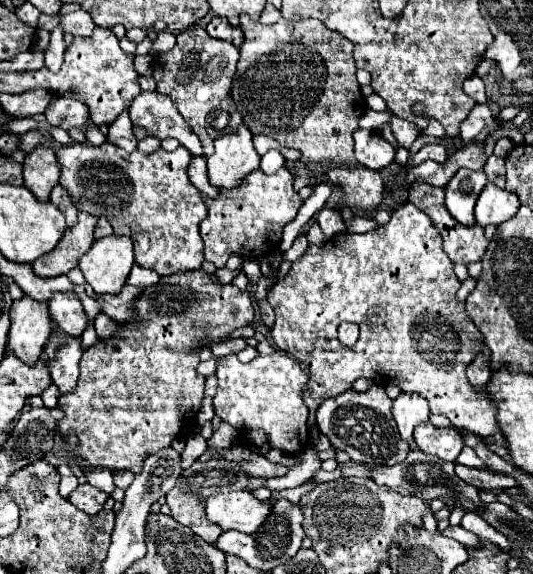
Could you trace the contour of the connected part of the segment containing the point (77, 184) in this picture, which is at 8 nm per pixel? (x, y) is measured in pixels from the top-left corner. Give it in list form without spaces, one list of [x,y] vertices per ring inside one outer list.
[[[71,142],[57,150],[57,160],[61,164],[61,180],[59,184],[69,192],[77,210],[89,212],[93,216],[105,216],[117,236],[129,236],[135,246],[135,262],[143,268],[151,268],[161,276],[199,270],[203,264],[203,240],[199,236],[199,222],[207,216],[207,206],[199,194],[199,190],[189,182],[187,166],[191,154],[185,146],[179,146],[173,152],[159,150],[151,156],[135,150],[133,154],[125,152],[119,146],[103,142],[101,146],[93,146],[89,142],[77,144]]]

